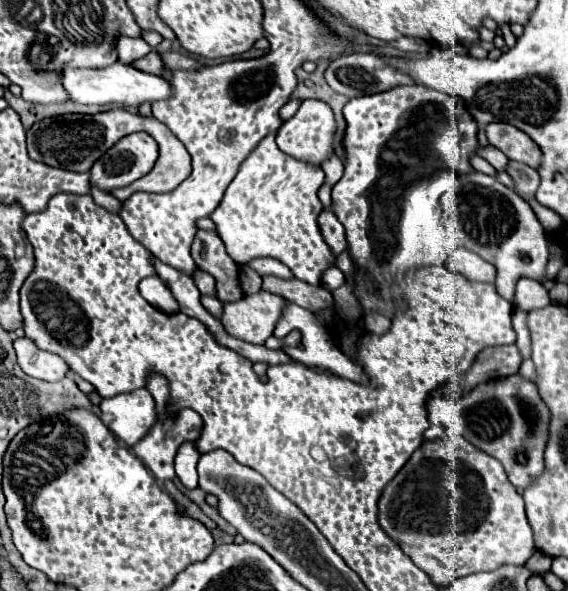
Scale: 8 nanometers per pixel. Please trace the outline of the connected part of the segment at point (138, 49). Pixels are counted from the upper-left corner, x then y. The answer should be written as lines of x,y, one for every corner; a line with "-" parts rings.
118,39
118,55
122,63
134,63
142,57
146,57
152,51
152,47
144,39

